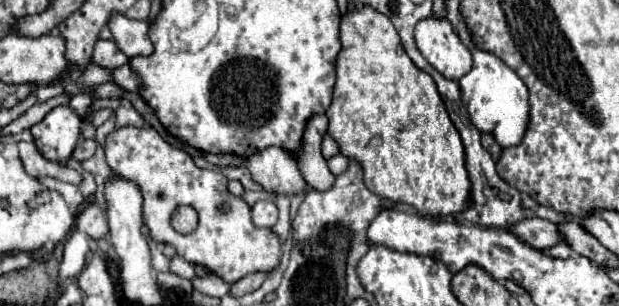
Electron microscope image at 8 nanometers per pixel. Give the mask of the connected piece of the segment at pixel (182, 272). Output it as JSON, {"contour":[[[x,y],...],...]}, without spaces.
{"contour":[[[173,257],[173,259],[171,259],[171,271],[173,271],[175,275],[179,275],[179,277],[189,279],[189,281],[195,279],[195,269],[193,269],[193,265],[187,263],[187,261],[181,259],[181,257]]]}

